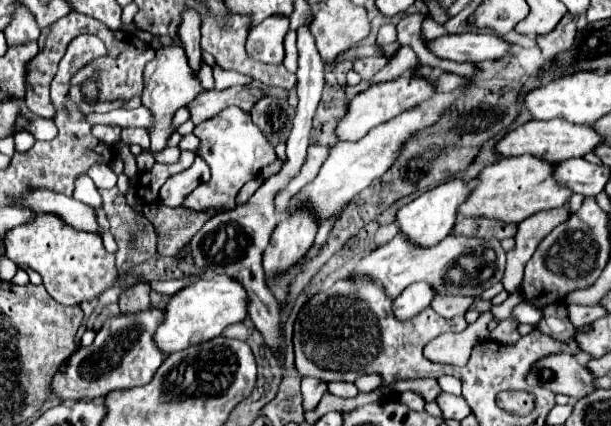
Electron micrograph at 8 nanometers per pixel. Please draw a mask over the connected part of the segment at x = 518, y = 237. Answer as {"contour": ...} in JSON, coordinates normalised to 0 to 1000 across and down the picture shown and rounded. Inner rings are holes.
{"contour":[[[928,479],[905,493],[889,493],[885,502],[876,502],[872,512],[863,512],[849,526],[849,540],[843,549],[843,577],[830,592],[830,624],[820,667],[833,690],[853,681],[856,662],[856,629],[863,610],[872,601],[882,568],[925,512],[931,507]]]}

